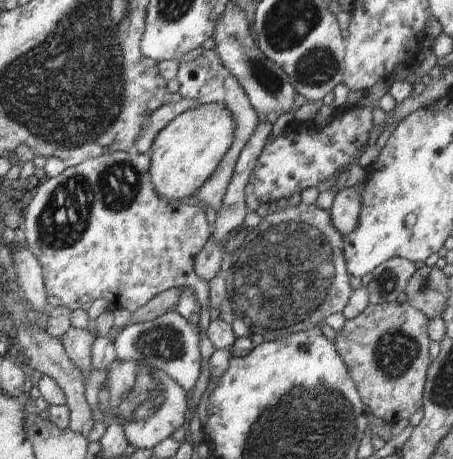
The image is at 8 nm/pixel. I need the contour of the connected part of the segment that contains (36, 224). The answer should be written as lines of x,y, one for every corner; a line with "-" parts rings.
116,151
106,153
96,158
86,159
76,166
67,167
62,174
58,175
58,178
49,178
38,186
36,194
34,194
24,211
24,228
21,228
20,238
40,263
44,286
46,287
46,298
50,308
62,306
73,311
82,309
84,304
92,304
97,298
102,298
102,300
109,302
110,307
117,307
122,303
126,303
129,309
134,311
148,304
157,294
162,294
162,292
171,288
187,287
192,288
192,292
198,298
198,304
201,308
210,310
209,282
200,280
194,272
194,260
196,260
196,256
200,254
212,235
212,227
206,219
205,208
184,204
180,201
162,200
162,196
158,196
158,192
154,190
150,180
150,157
149,152

